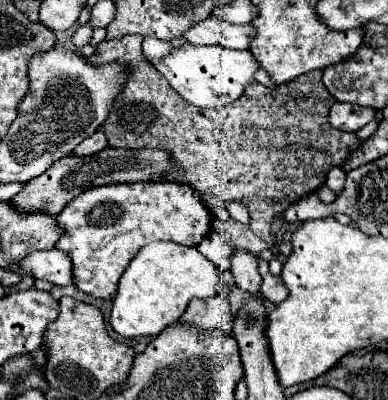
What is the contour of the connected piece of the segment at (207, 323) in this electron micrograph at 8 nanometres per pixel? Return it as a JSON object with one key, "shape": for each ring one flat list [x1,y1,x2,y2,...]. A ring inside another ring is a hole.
{"shape":[[217,292,215,296,211,296,207,300,193,298,189,302,187,312,179,320,185,324,193,324,201,330,205,330,205,328,207,330,223,330,227,334,231,334,231,328,233,328,231,306,223,292]]}

